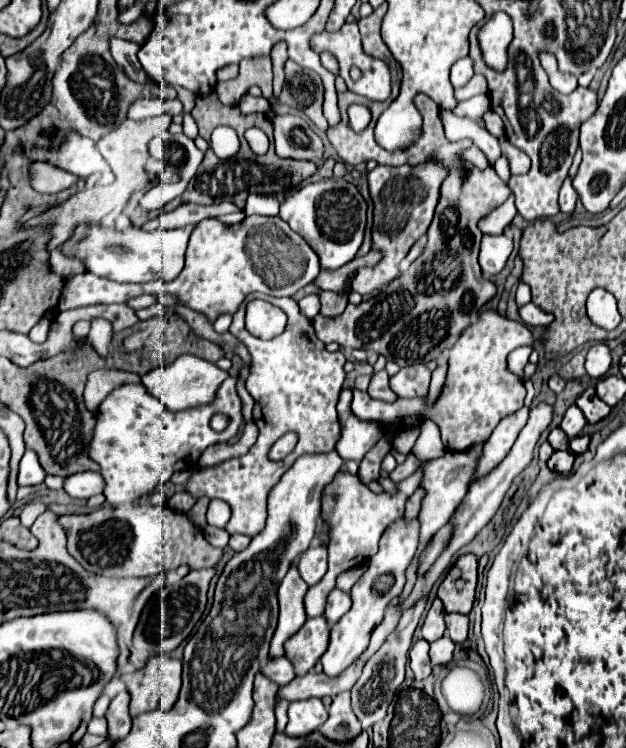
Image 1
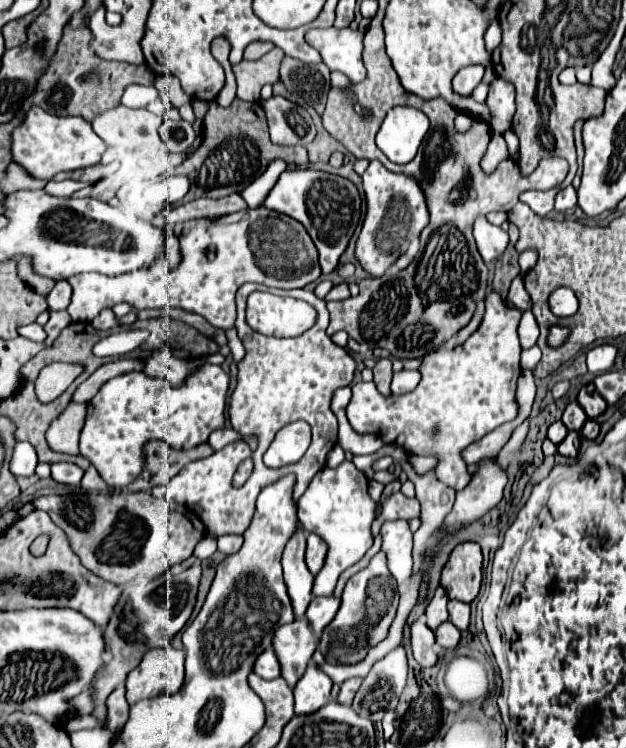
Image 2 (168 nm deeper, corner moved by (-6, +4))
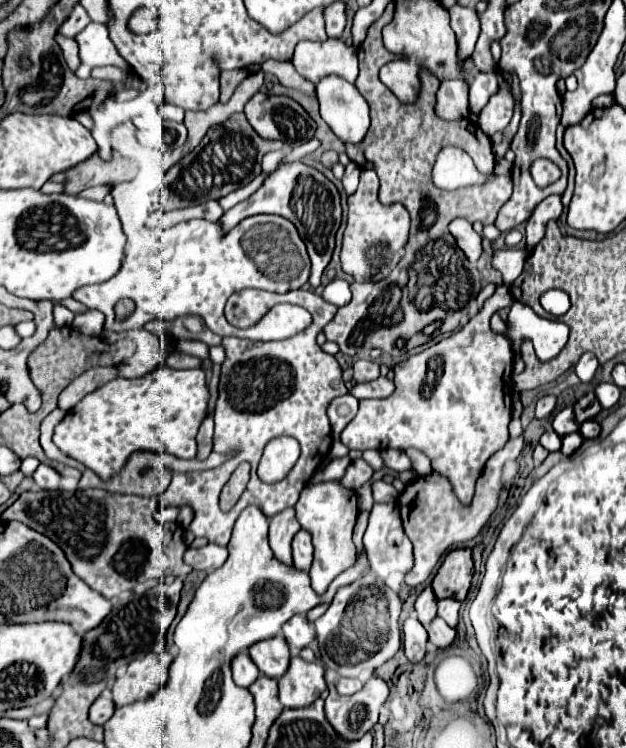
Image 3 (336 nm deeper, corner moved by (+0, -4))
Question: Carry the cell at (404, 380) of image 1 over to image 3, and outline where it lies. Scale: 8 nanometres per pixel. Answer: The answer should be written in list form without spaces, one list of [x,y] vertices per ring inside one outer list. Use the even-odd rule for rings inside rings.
[[[379,376],[377,380],[373,380],[369,384],[355,384],[351,388],[351,394],[355,398],[387,398],[393,394],[393,390],[395,390],[395,382]]]

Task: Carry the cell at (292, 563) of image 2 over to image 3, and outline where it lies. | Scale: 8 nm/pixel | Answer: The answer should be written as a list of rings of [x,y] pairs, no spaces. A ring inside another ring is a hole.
[[[287,508],[285,512],[279,512],[269,522],[269,544],[275,552],[277,560],[281,560],[285,566],[293,566],[291,556],[291,542],[293,536],[299,532],[299,524],[295,520],[295,510]]]

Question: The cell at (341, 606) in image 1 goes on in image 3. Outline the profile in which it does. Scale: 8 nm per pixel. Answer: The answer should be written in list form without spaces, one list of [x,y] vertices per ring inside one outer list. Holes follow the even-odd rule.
[[[293,616],[293,620],[283,626],[283,634],[289,640],[289,648],[293,652],[303,650],[315,640],[315,628],[307,622],[305,616]]]

